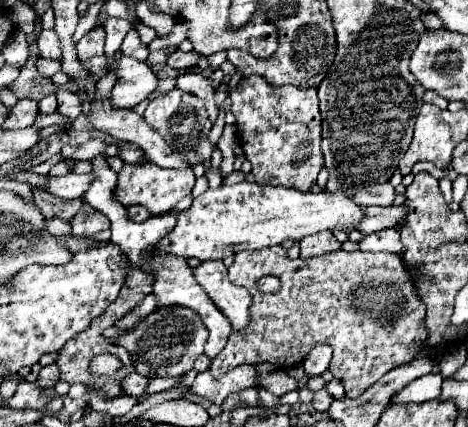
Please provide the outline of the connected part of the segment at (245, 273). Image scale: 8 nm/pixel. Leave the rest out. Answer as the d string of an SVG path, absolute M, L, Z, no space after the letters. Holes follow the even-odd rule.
M273 245L269 249L237 253L235 263L229 267L229 279L231 283L241 285L251 293L251 321L243 331L231 333L225 349L215 357L211 365L213 377L227 373L235 365L257 365L265 361L287 369L299 365L317 343L327 343L333 347L329 371L343 381L347 397L353 399L359 397L387 371L413 361L427 339L423 325L425 305L421 305L413 279L401 257L397 257L395 253L349 253L339 249L309 259L287 259L285 249L281 245ZM265 275L275 275L281 279L281 289L277 295L263 295L257 289L257 281Z

